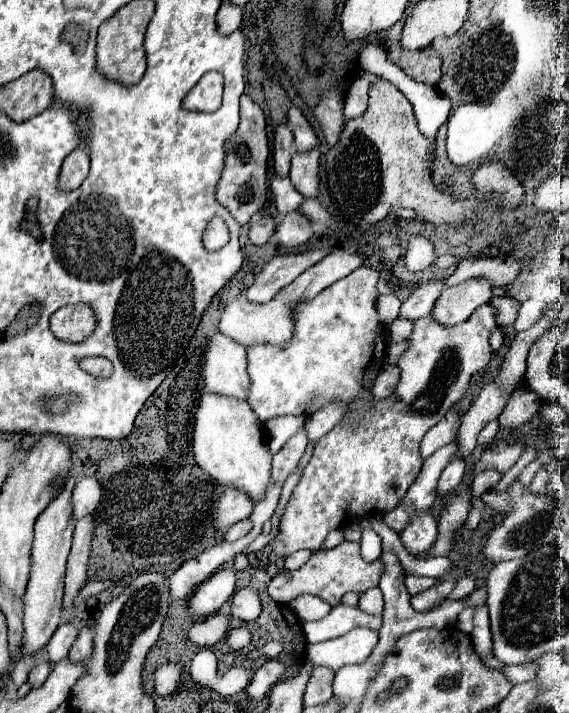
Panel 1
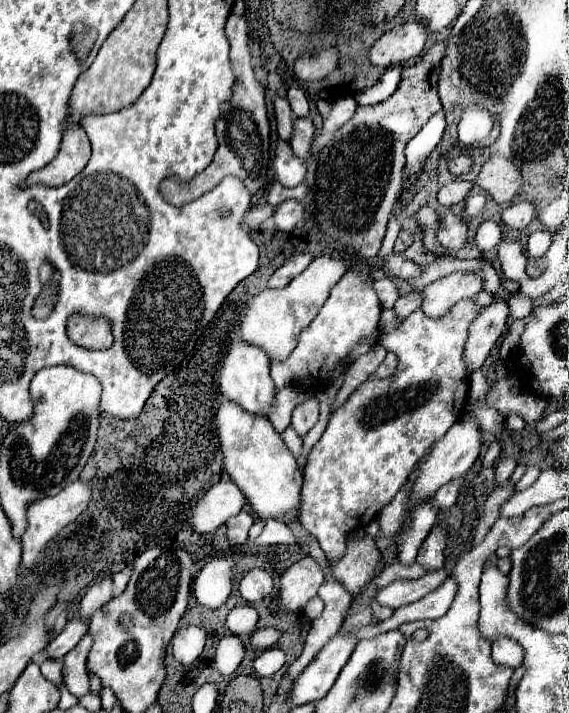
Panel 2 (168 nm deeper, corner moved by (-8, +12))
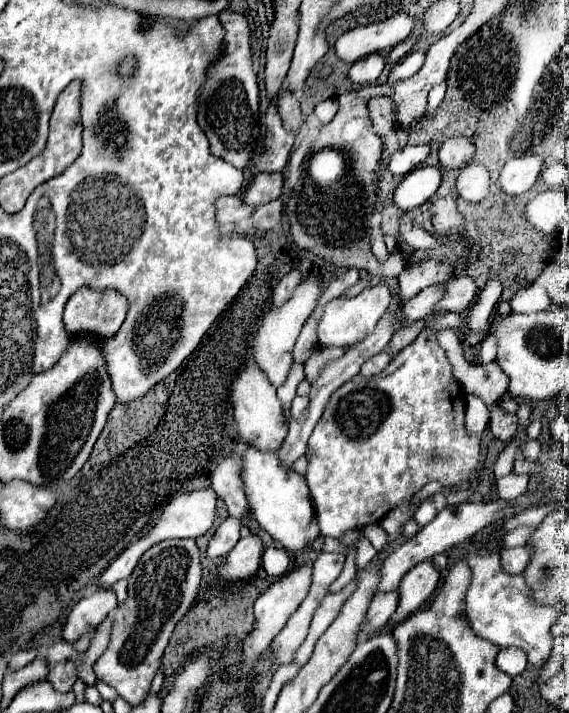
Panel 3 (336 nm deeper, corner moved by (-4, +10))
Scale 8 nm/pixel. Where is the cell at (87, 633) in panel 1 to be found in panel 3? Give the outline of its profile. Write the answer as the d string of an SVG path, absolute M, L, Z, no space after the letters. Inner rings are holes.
M70 658L70 660L64 660L64 662L58 662L50 674L48 674L48 680L50 684L54 686L54 690L58 692L72 692L72 686L74 682L78 680L78 670L76 670L76 662Z

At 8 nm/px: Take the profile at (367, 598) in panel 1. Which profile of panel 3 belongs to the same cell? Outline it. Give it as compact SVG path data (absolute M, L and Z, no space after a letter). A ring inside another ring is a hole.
M396 590L376 594L376 598L370 602L370 608L368 608L368 614L366 614L364 636L372 636L374 630L384 626L390 620L390 616L394 614L396 608L398 608L398 592Z

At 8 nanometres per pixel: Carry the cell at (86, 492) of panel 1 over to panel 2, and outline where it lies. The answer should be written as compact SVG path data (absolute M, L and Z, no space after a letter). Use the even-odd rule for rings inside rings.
M72 482L70 486L66 486L64 490L60 490L56 496L48 496L42 500L36 500L28 506L26 510L26 518L28 518L28 528L22 534L22 568L30 568L34 564L34 560L38 558L38 552L42 552L42 548L66 526L70 524L70 520L76 520L84 510L86 504L90 500L90 486L84 482Z

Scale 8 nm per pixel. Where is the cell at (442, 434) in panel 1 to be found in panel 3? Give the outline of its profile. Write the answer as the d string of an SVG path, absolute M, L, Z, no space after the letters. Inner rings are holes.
M362 538L358 544L358 554L356 554L356 564L358 564L358 568L364 568L374 556L376 556L376 550L374 550L374 546L370 544L370 540L368 538Z

